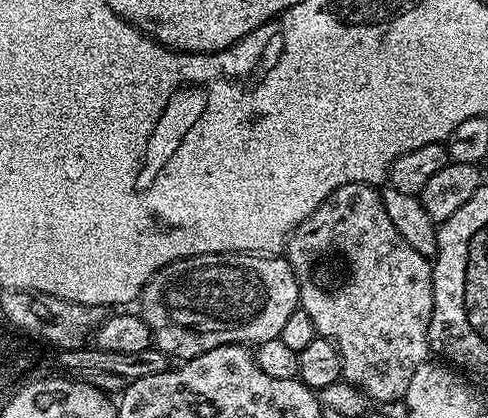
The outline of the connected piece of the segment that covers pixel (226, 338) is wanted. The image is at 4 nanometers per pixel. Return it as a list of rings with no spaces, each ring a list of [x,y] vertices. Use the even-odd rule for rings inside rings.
[[[205,252],[172,262],[161,268],[143,286],[141,304],[140,315],[148,326],[153,347],[166,352],[178,362],[196,358],[208,350],[216,350],[216,346],[257,346],[277,340],[280,330],[284,330],[284,322],[288,322],[288,317],[300,308],[298,279],[289,262],[277,255],[263,256],[249,252]]]

